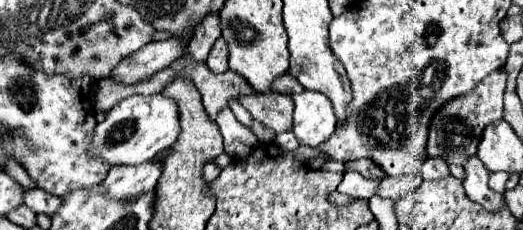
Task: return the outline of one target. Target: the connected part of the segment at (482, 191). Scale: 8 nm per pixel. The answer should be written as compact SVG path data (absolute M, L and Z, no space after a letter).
M472 156L466 166L466 180L464 180L464 190L472 202L484 206L486 210L502 210L506 206L504 194L498 194L488 188L488 170L480 162L478 156Z

